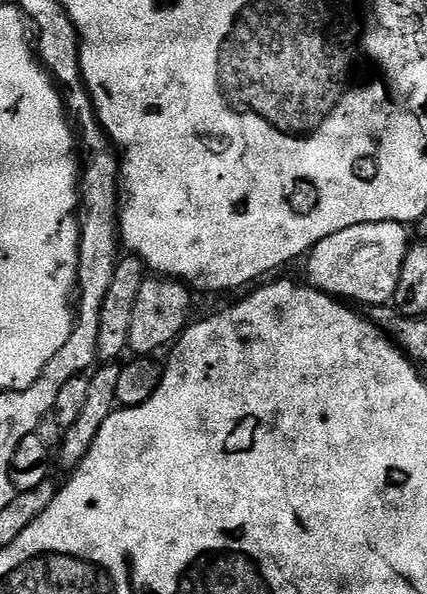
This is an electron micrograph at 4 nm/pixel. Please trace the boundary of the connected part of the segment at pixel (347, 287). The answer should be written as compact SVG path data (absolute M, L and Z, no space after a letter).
M364 223L351 225L351 229L343 229L339 233L331 233L331 237L323 237L323 241L316 243L307 256L308 282L342 301L352 301L354 304L373 303L369 305L388 304L385 302L388 299L390 302L396 296L401 281L401 270L411 246L409 231L410 228L404 223Z

